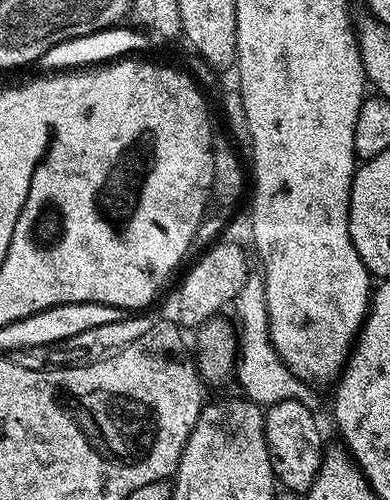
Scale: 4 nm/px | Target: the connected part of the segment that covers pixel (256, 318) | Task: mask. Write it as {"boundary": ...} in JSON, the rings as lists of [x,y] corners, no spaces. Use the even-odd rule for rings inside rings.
{"boundary":[[[252,274],[248,278],[248,282],[244,282],[244,290],[240,290],[240,294],[235,298],[232,311],[234,311],[233,319],[236,321],[236,339],[238,342],[238,354],[236,357],[236,381],[243,388],[245,399],[251,400],[253,404],[269,406],[278,403],[281,400],[294,399],[296,402],[302,403],[311,410],[317,409],[318,396],[313,387],[305,384],[300,378],[296,378],[292,374],[292,370],[288,370],[288,366],[284,366],[284,362],[276,354],[276,350],[270,341],[270,327],[268,326],[268,316],[266,314],[266,295],[264,294],[265,282],[261,275]]]}

